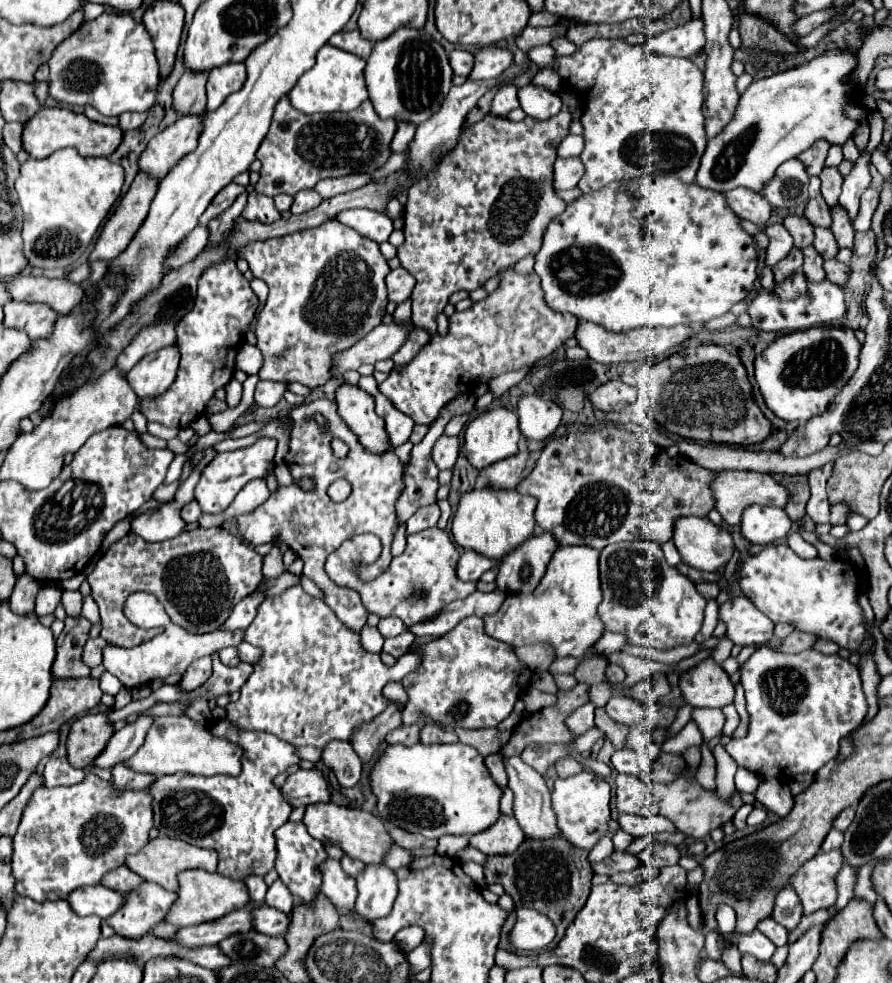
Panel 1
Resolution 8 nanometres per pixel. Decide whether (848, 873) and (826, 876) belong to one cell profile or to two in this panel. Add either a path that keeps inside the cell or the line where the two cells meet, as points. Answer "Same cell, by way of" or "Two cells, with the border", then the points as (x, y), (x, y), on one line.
Two cells, with the border (829, 908), (832, 908), (836, 904), (838, 898), (837, 878), (838, 875), (841, 873), (841, 870), (843, 870), (843, 868), (846, 865)

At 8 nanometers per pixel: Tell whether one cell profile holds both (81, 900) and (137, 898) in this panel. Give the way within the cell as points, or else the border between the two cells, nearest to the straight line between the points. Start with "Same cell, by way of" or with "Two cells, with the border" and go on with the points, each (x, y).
Two cells, with the border (105, 921), (108, 917), (111, 917), (113, 914), (119, 912), (119, 908), (121, 908), (123, 904), (126, 903), (125, 894)

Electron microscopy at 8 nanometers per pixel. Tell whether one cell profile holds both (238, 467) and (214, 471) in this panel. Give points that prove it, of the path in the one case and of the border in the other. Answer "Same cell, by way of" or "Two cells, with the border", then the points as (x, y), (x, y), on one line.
Same cell, by way of (226, 470)

